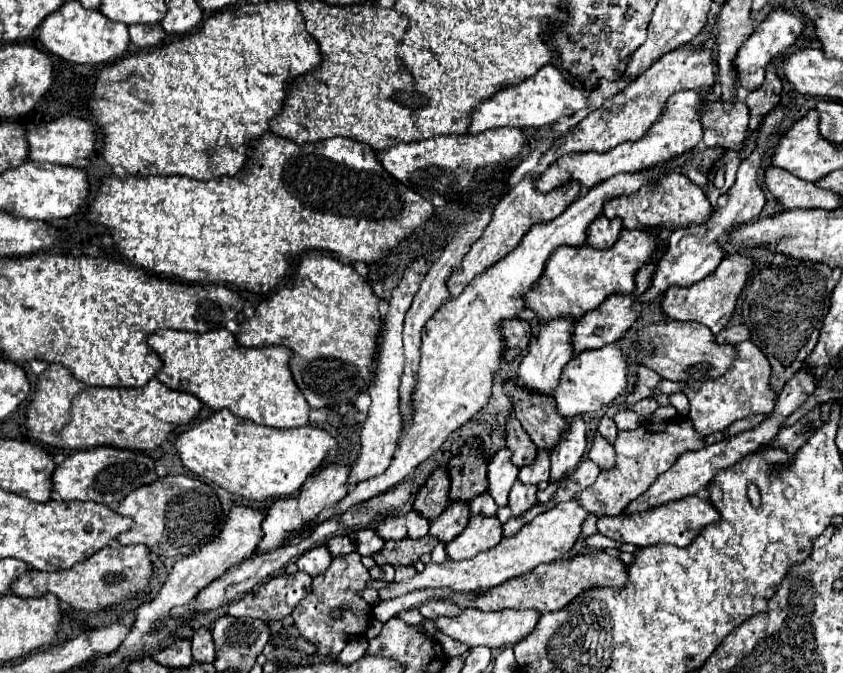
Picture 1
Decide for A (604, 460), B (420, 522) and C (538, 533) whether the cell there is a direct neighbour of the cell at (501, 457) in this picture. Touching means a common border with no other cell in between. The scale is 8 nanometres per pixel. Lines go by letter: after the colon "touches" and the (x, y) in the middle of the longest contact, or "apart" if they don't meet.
A: apart
B: apart
C: apart

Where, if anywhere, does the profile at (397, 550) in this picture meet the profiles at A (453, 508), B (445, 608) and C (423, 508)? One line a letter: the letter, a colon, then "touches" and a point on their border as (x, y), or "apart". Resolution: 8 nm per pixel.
A: touches (434, 536)
B: apart
C: apart

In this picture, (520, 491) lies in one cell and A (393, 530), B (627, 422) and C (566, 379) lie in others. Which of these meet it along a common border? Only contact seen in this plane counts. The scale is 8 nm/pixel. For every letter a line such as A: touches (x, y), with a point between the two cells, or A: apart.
A: apart
B: apart
C: apart

